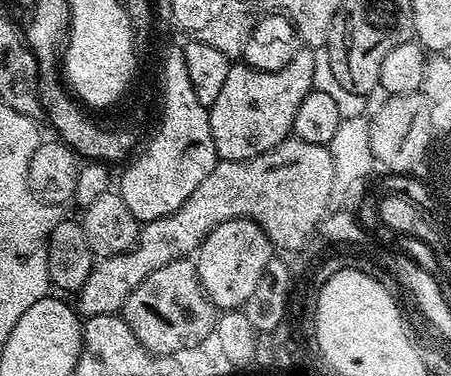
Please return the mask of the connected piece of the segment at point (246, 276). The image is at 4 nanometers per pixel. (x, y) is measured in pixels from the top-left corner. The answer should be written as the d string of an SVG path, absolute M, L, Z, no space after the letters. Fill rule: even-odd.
M251 219L224 221L216 225L212 233L208 233L208 237L196 252L198 279L215 308L222 311L242 309L245 308L252 289L256 289L256 284L260 282L270 258L272 258L270 239L258 224Z

